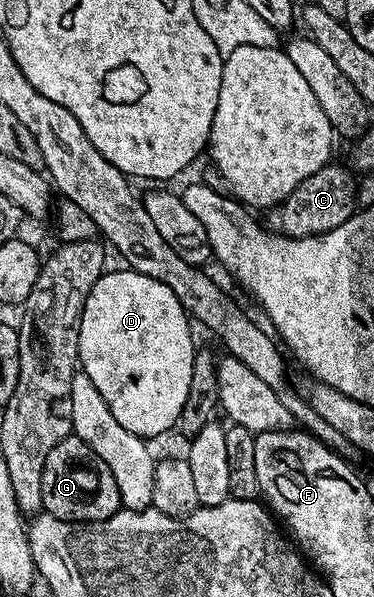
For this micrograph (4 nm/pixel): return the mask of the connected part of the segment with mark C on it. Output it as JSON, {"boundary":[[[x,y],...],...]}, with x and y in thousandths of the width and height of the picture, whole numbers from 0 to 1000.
{"boundary":[[[885,270],[872,278],[845,283],[834,296],[813,296],[781,323],[749,343],[754,353],[751,392],[773,400],[810,400],[837,394],[864,394],[930,370],[952,358],[957,338],[957,308],[952,293],[933,278],[901,280],[901,271]]]}

